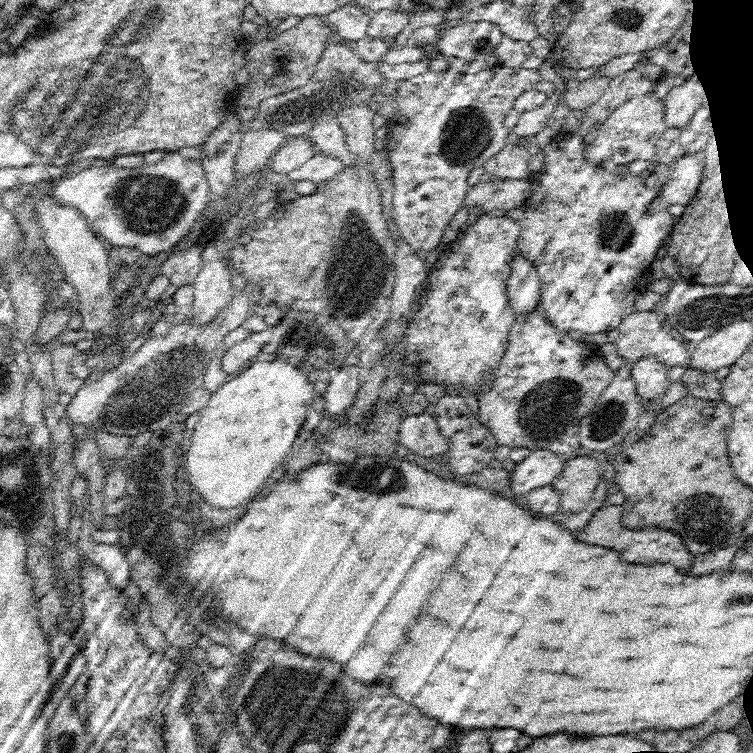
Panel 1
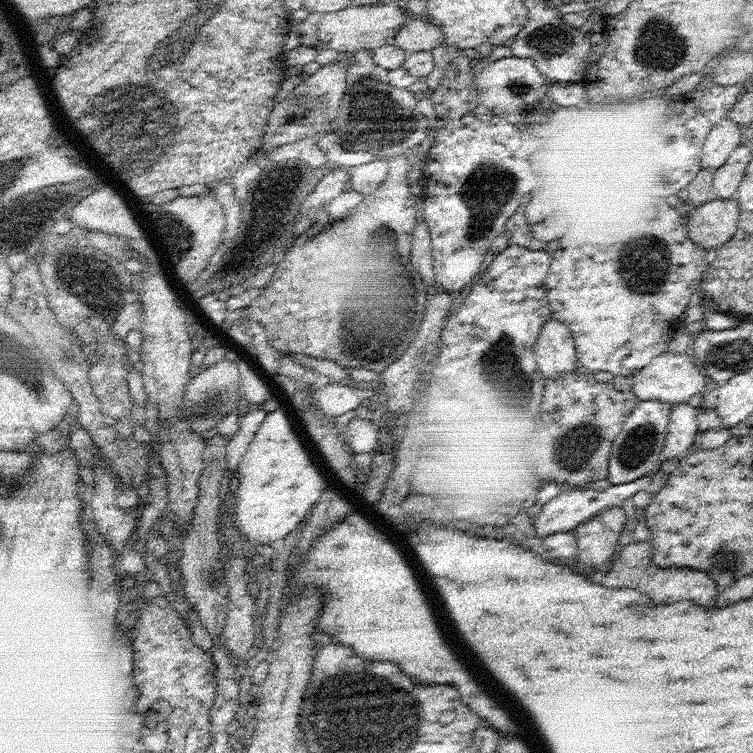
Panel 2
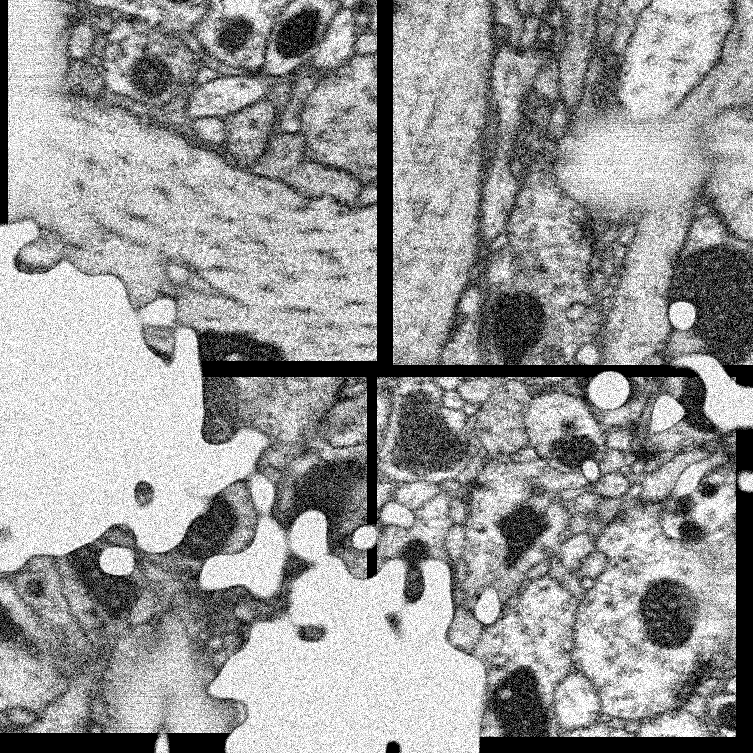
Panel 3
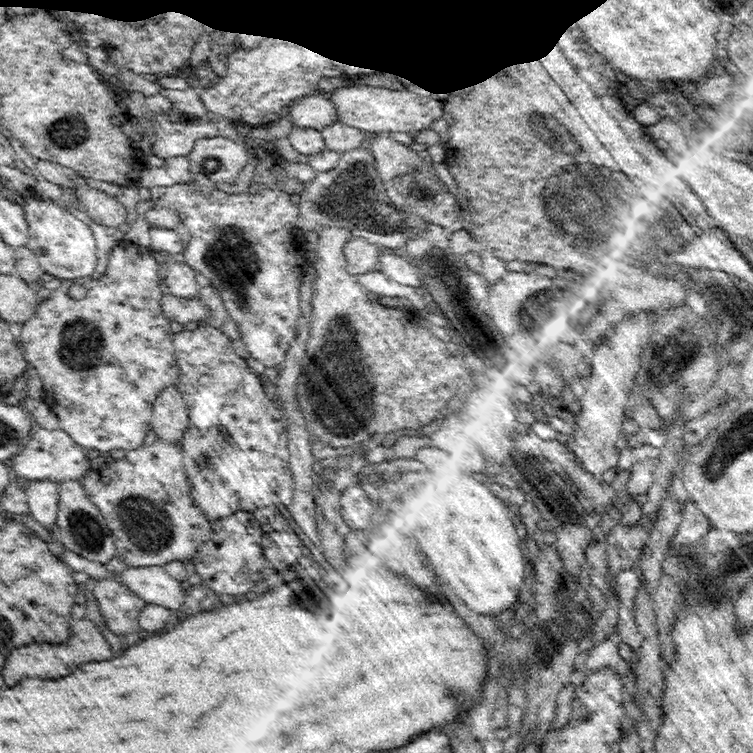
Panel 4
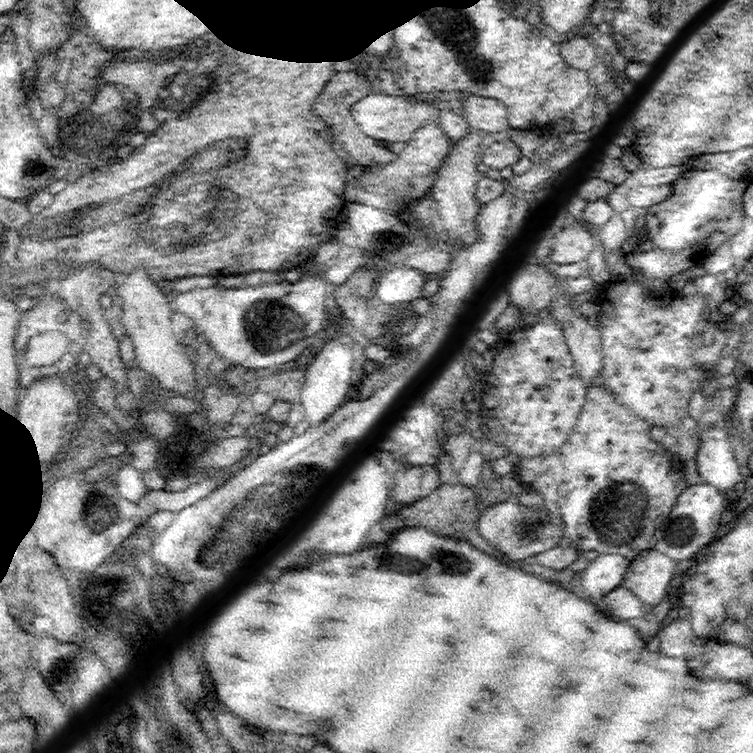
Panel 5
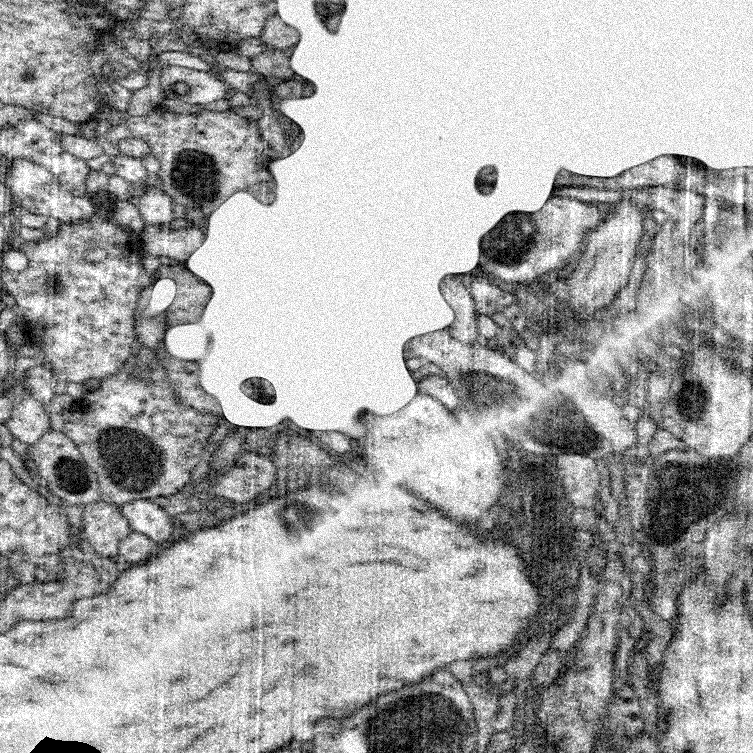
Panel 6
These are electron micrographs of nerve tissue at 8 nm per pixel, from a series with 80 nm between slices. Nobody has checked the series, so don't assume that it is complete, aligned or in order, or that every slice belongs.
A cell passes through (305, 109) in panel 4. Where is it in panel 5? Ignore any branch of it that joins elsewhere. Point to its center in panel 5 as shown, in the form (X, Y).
(488, 115)

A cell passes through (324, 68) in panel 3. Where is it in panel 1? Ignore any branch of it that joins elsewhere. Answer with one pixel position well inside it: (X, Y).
(651, 378)

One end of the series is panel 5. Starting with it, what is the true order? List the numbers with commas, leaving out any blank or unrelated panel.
5, 6, 1, 4, 2, 3

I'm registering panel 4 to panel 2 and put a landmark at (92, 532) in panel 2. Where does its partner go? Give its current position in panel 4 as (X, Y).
(656, 606)

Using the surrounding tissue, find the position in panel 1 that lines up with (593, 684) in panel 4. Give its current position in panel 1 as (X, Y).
(116, 586)

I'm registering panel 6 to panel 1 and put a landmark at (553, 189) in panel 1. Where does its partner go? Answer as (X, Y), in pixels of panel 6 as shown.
(112, 238)

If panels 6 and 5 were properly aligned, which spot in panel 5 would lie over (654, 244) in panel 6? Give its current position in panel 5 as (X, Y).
(117, 333)

